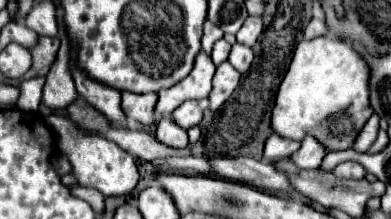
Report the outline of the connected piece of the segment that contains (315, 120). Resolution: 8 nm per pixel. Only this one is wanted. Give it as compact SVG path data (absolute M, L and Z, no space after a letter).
M330 36L300 40L276 94L272 130L288 140L312 136L320 140L328 152L334 152L352 148L356 136L370 116L368 68L360 54L356 56L356 50L348 42Z

